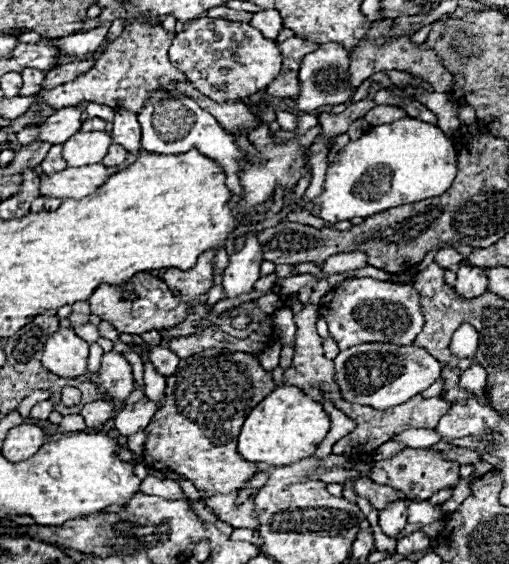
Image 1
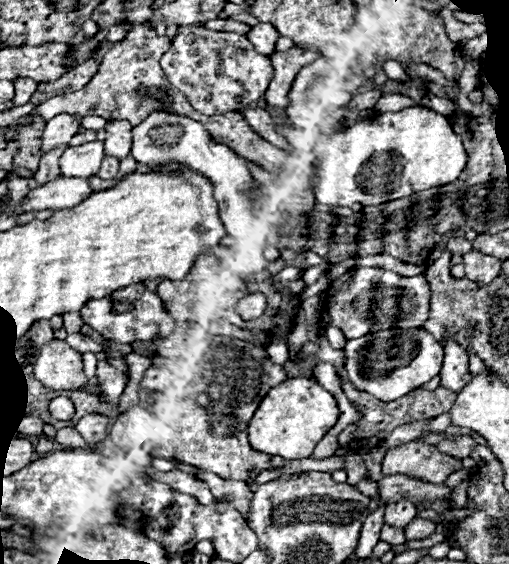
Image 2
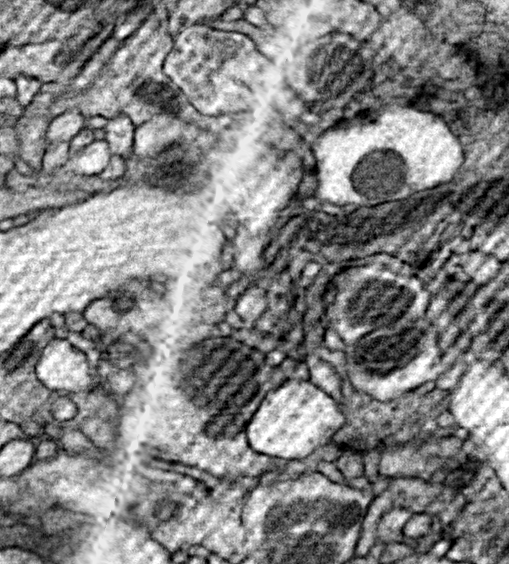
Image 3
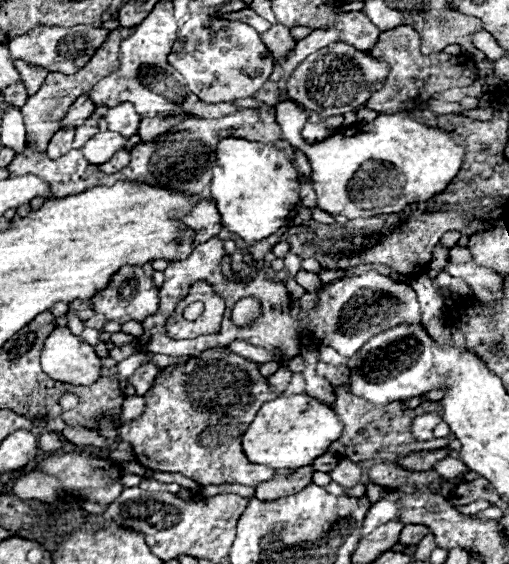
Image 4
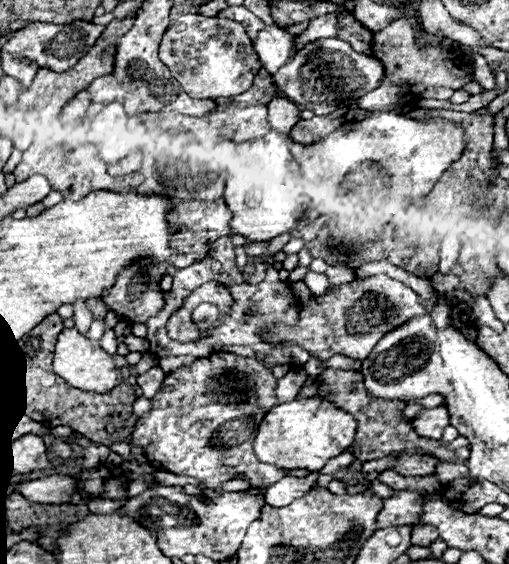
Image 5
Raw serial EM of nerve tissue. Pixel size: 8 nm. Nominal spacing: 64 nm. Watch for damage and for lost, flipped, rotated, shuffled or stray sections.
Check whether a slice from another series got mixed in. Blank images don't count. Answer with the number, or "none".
none

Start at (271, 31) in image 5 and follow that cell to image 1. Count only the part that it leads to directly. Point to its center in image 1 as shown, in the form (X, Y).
(269, 22)

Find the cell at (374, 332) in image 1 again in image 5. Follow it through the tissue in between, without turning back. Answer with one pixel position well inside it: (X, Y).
(348, 321)

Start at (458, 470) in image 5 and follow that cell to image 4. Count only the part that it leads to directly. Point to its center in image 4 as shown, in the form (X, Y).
(451, 468)

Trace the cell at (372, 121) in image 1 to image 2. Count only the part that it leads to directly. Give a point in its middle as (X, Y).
(389, 103)

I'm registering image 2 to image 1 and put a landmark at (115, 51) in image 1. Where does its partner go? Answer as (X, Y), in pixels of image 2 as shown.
(108, 62)

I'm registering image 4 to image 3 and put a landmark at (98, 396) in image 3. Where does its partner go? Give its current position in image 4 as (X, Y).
(102, 385)

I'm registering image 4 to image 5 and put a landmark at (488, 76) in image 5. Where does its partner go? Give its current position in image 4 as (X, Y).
(498, 79)

